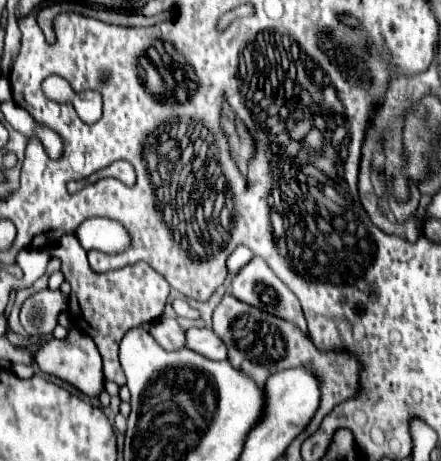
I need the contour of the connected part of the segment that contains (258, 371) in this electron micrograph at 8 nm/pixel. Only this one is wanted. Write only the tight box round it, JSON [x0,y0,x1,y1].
[212,294,358,436]

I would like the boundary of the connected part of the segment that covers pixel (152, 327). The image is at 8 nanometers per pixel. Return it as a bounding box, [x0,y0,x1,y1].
[148,314,184,350]

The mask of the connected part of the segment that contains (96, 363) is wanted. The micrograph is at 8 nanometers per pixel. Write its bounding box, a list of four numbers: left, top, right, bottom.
[36,328,104,398]

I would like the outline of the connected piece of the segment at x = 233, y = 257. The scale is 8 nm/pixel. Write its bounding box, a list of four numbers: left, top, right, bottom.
[226,246,254,274]

